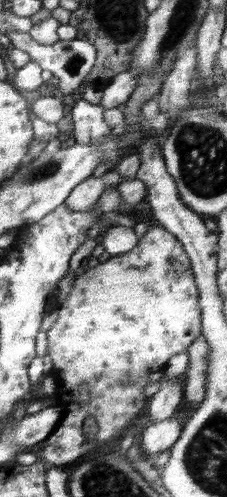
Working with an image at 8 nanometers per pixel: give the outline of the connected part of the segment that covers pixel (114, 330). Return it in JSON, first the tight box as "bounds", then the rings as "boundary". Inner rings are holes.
{"bounds":[40,226,202,469],"boundary":[[[160,226],[141,228],[138,244],[130,252],[111,256],[106,262],[76,275],[73,289],[57,311],[58,318],[46,334],[47,354],[53,366],[50,374],[56,378],[55,386],[50,390],[55,395],[55,405],[62,408],[62,417],[42,444],[40,460],[48,469],[68,464],[106,444],[108,438],[114,438],[144,410],[145,389],[150,383],[148,376],[156,373],[150,368],[166,364],[172,356],[187,350],[202,334],[202,309],[191,259],[175,233]],[[88,416],[96,418],[99,426],[98,436],[90,442],[82,434]]]}

